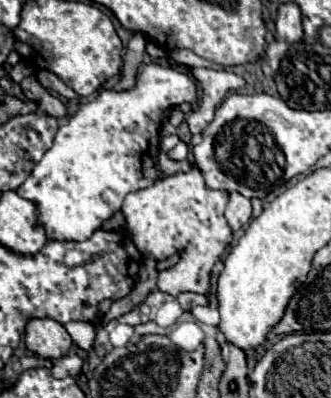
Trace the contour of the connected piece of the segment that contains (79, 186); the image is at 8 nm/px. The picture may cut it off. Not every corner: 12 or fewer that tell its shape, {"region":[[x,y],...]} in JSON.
{"region":[[146,65],[66,117],[16,189],[50,241],[86,241],[150,187],[166,109],[196,83]]}

